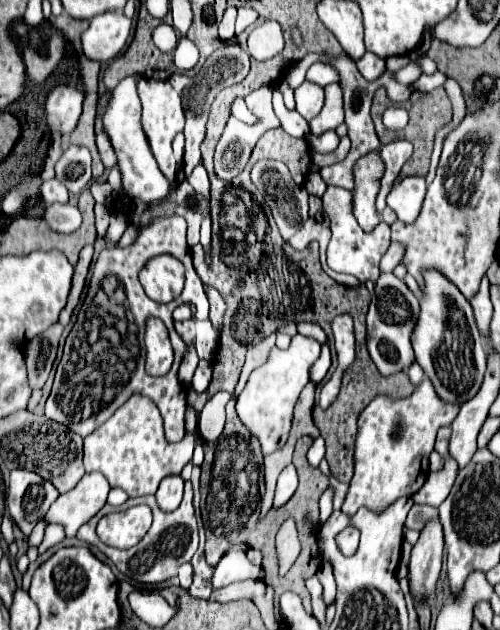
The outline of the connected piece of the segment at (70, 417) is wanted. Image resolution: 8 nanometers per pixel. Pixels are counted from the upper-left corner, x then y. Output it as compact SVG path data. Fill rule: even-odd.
M139 198L131 204L131 224L137 228L137 238L127 248L105 248L99 258L93 264L93 274L87 286L87 296L79 308L77 322L71 330L71 334L65 340L65 352L59 362L53 394L49 396L45 404L45 416L53 422L65 424L73 432L87 436L97 426L107 420L115 408L119 408L129 396L143 394L151 398L165 420L165 436L169 442L179 442L185 436L185 406L187 406L187 394L183 390L183 384L177 378L177 368L183 360L185 342L179 338L179 334L173 328L171 312L181 304L190 304L196 307L195 319L198 321L198 336L195 341L195 349L199 359L213 360L215 352L216 332L212 323L208 320L209 302L207 294L203 290L201 278L197 276L193 262L191 262L191 250L185 240L187 222L183 216L155 216L147 226L141 226L141 214L151 210L153 206L159 206L165 200L157 202L141 202ZM171 254L179 262L183 262L187 280L185 288L179 298L175 298L169 304L157 304L153 302L143 286L139 284L139 270L155 256ZM149 316L159 316L165 326L169 328L169 337L173 350L175 350L175 362L171 370L165 376L149 376L145 372L145 344L143 344L143 330L145 320Z

